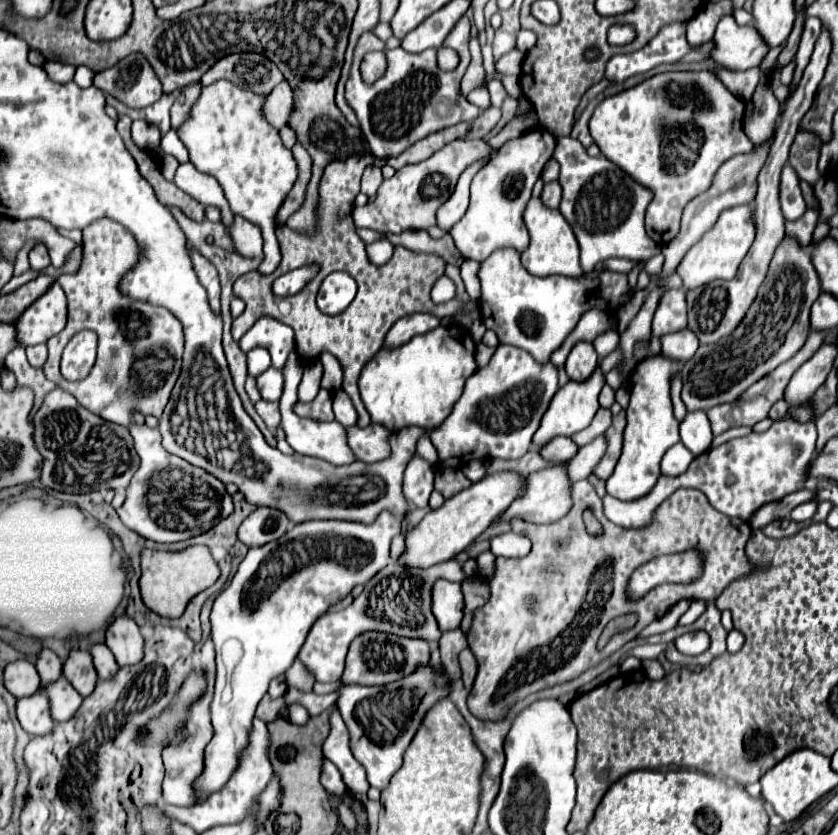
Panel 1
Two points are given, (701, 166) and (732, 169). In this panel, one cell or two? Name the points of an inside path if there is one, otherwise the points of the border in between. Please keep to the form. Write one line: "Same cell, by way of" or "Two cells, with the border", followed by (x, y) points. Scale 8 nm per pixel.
Two cells, with the border (688, 204), (692, 199), (702, 196), (702, 193), (708, 192), (708, 189), (711, 189), (718, 169), (728, 159), (736, 155), (751, 153), (755, 146)

